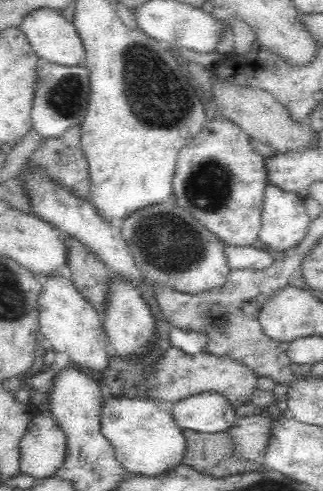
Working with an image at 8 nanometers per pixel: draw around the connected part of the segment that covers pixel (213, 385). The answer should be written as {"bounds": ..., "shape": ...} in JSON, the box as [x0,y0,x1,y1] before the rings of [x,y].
{"bounds":[149,346,259,408],"shape":[[[172,346],[165,352],[159,368],[149,378],[149,386],[151,394],[155,396],[154,400],[176,403],[197,394],[219,392],[237,408],[249,403],[249,398],[253,396],[259,384],[259,377],[259,373],[253,367],[233,360],[229,355],[219,356],[208,349],[197,354],[187,354]]]}

